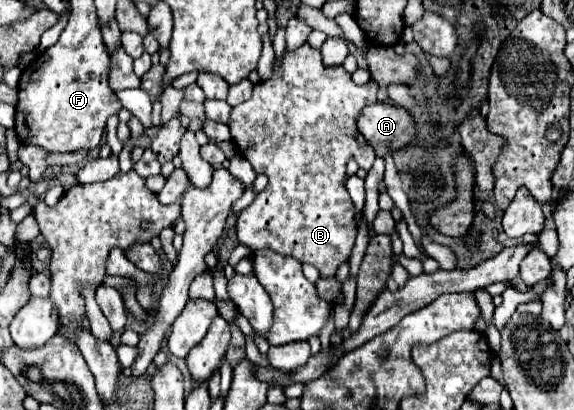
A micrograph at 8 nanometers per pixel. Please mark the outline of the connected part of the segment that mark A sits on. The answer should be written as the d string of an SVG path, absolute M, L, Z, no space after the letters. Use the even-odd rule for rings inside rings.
M373 103L363 109L357 127L377 157L403 149L419 135L415 119L403 107L391 103Z

